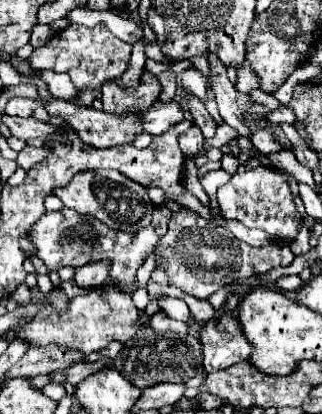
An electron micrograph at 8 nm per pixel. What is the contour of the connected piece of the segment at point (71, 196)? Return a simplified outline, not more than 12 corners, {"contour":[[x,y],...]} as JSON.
{"contour":[[87,170],[53,190],[79,214],[137,232],[145,188],[119,170]]}

